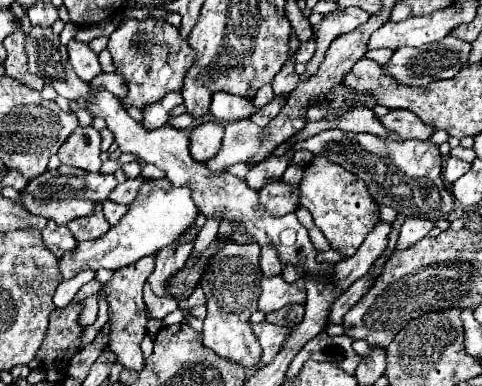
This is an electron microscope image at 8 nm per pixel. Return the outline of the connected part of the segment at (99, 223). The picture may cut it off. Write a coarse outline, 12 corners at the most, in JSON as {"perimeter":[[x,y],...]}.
{"perimeter":[[102,207],[84,219],[70,221],[76,241],[102,237],[110,225]]}

